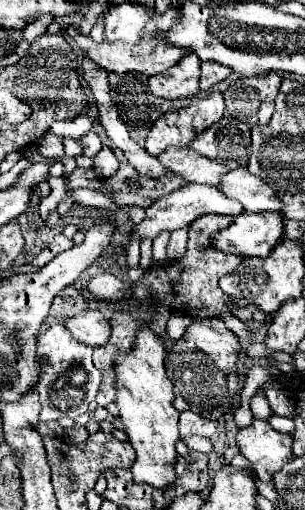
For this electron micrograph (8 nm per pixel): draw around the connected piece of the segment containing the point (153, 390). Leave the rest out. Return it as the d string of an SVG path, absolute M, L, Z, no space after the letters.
M142 328L136 338L136 350L130 356L118 356L116 370L116 388L120 406L120 420L126 426L128 440L136 450L136 462L132 466L132 474L136 482L148 482L158 490L166 490L178 478L174 472L174 464L178 458L176 442L178 442L178 416L180 412L174 408L174 392L172 382L166 378L164 370L164 342L154 336L152 330Z

